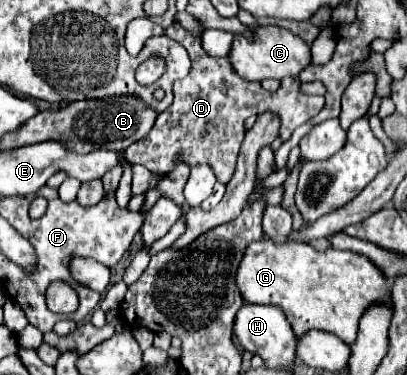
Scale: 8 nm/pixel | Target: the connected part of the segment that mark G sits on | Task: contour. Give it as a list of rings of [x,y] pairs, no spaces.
[[[265,237],[261,241],[251,243],[243,255],[243,261],[239,263],[235,279],[237,279],[237,289],[245,303],[275,305],[283,309],[295,335],[303,335],[307,329],[321,329],[321,331],[337,335],[347,345],[351,345],[357,337],[357,327],[359,327],[359,319],[363,311],[371,303],[391,301],[387,279],[371,261],[367,261],[365,255],[359,255],[353,251],[335,251],[335,249],[317,251],[313,245],[297,243],[297,241],[287,241],[283,245],[277,245]]]

